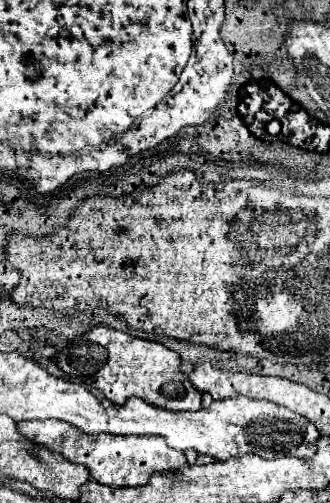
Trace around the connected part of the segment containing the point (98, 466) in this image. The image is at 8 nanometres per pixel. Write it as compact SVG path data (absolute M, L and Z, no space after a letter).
M57 419L20 421L18 431L26 440L58 451L70 463L80 463L88 467L90 477L108 487L132 487L146 485L154 473L166 477L178 477L180 469L188 467L184 451L176 451L164 443L160 437L140 437L140 435L88 435L78 431L76 426Z

